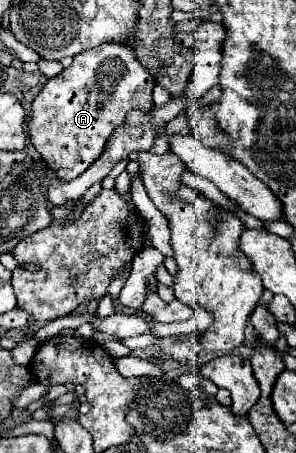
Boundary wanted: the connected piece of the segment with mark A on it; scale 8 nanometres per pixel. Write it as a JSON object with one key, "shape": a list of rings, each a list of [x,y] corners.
{"shape":[[[104,43],[86,53],[80,53],[78,57],[74,57],[72,65],[66,67],[60,75],[52,77],[44,85],[40,95],[32,101],[32,115],[26,121],[30,143],[38,149],[44,161],[58,173],[58,177],[74,179],[102,155],[106,141],[110,139],[110,135],[118,125],[126,123],[126,115],[132,109],[140,109],[144,113],[152,111],[154,85],[156,85],[154,77],[146,75],[146,69],[142,69],[140,61],[136,61],[136,57],[132,55],[130,45]]]}

